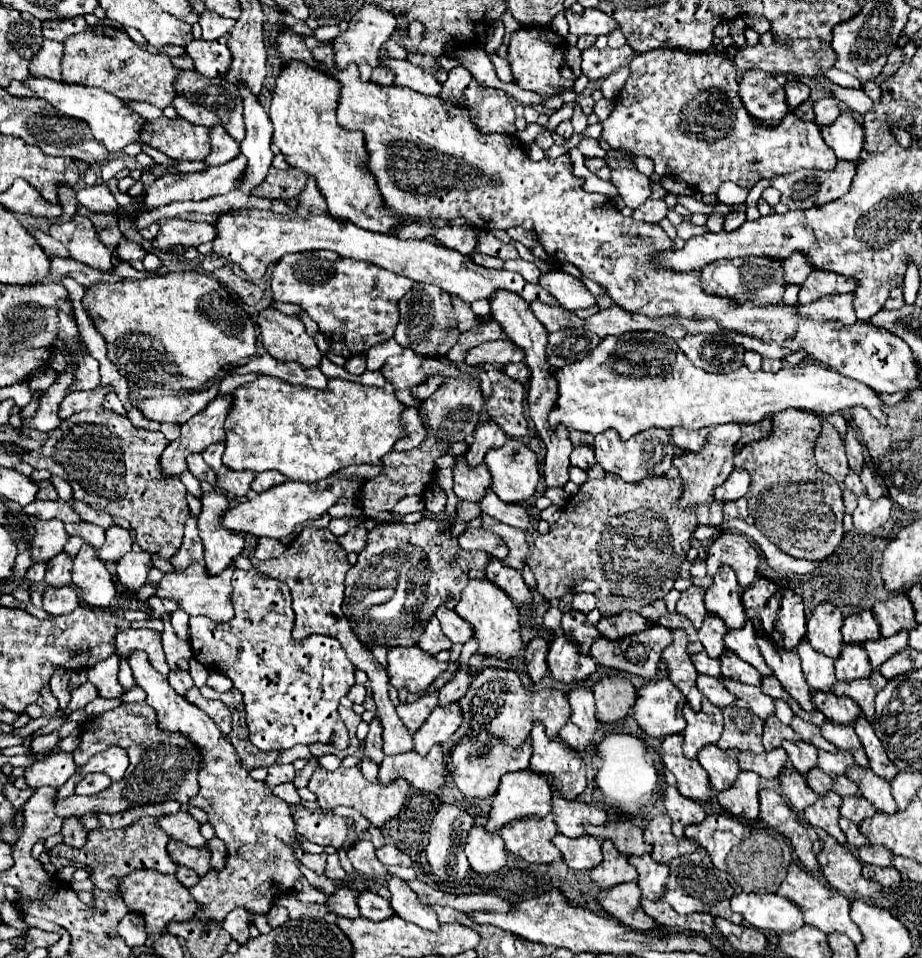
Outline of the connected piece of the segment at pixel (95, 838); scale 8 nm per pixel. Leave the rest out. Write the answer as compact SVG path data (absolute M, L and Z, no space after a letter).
M141 818L139 822L121 828L121 830L107 830L107 828L97 828L93 832L89 832L87 836L87 844L77 850L77 848L69 848L65 844L57 844L51 854L55 856L65 856L71 860L79 860L83 864L87 864L91 868L91 880L95 884L95 888L99 890L107 890L113 894L119 894L119 878L123 878L125 874L139 870L139 868L151 868L157 870L161 874L175 874L177 866L171 862L171 858L167 858L167 846L169 836L159 828L157 818Z

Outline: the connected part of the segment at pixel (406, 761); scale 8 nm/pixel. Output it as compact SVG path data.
M433 746L427 756L419 756L415 752L385 756L379 768L379 782L389 784L397 778L407 780L417 790L433 792L445 784L447 768L443 760L441 746Z

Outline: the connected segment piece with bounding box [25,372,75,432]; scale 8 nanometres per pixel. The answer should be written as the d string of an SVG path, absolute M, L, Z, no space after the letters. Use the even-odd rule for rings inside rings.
M73 372L59 374L59 378L55 380L55 384L53 384L53 386L45 392L45 396L41 398L35 416L33 416L31 420L27 420L25 424L27 424L29 428L41 430L41 432L55 430L55 428L61 424L61 422L59 422L59 416L57 416L59 402L65 398L67 388L69 388L69 384L71 384L73 380L75 380L75 374L73 374Z

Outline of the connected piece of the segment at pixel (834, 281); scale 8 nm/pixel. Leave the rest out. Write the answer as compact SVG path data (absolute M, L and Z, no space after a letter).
M813 270L807 280L801 284L799 290L799 302L801 304L809 304L815 302L821 296L831 296L831 294L845 294L855 290L855 282L851 282L851 278L843 278L841 274L827 274L827 272L819 272Z

